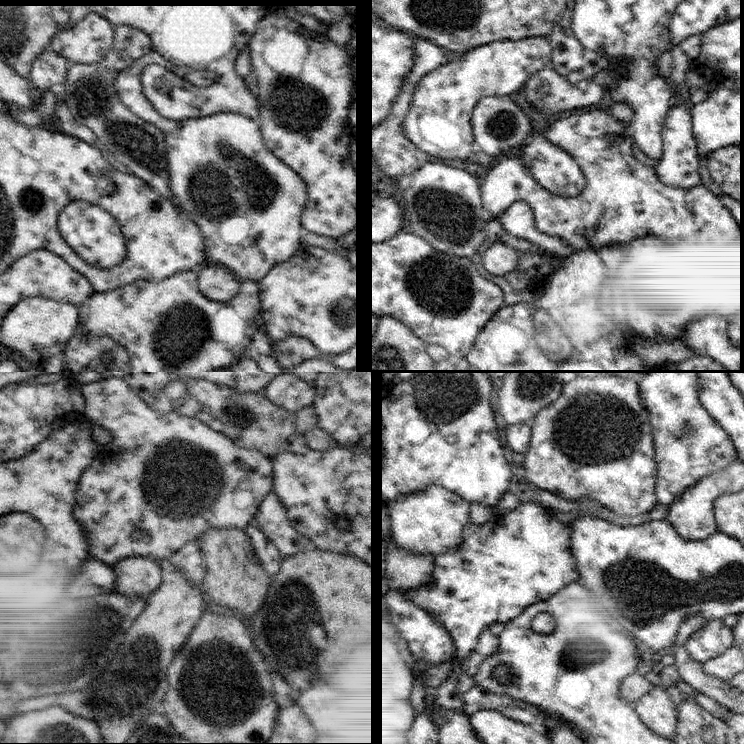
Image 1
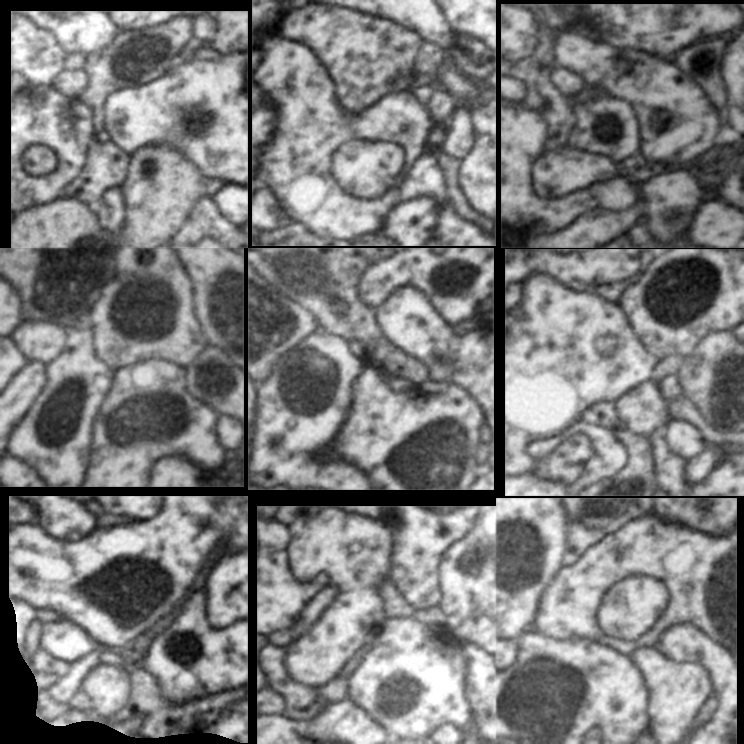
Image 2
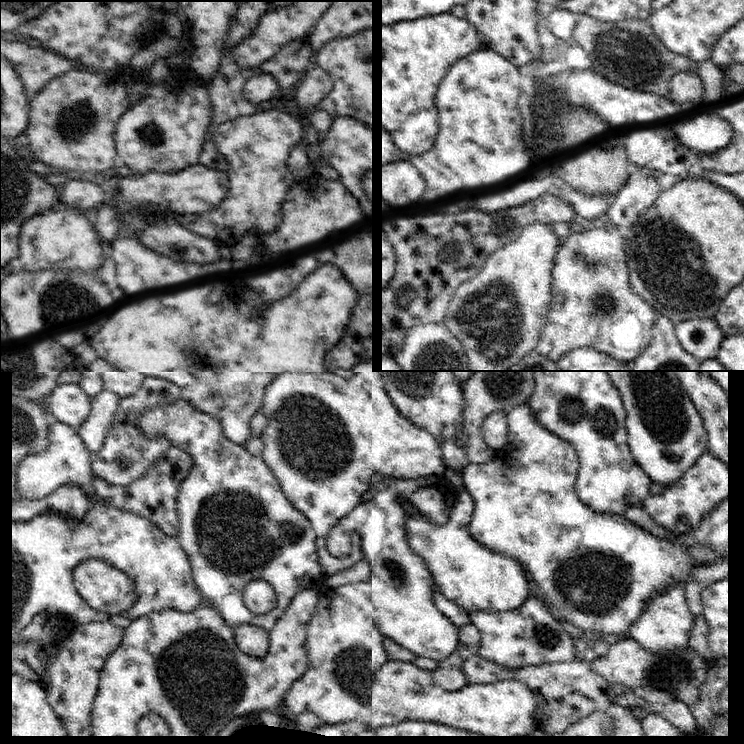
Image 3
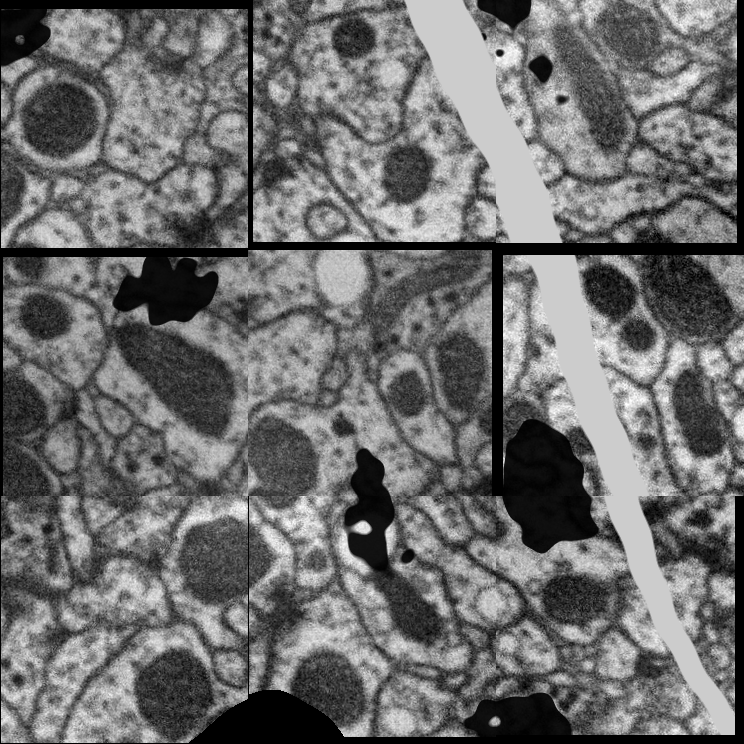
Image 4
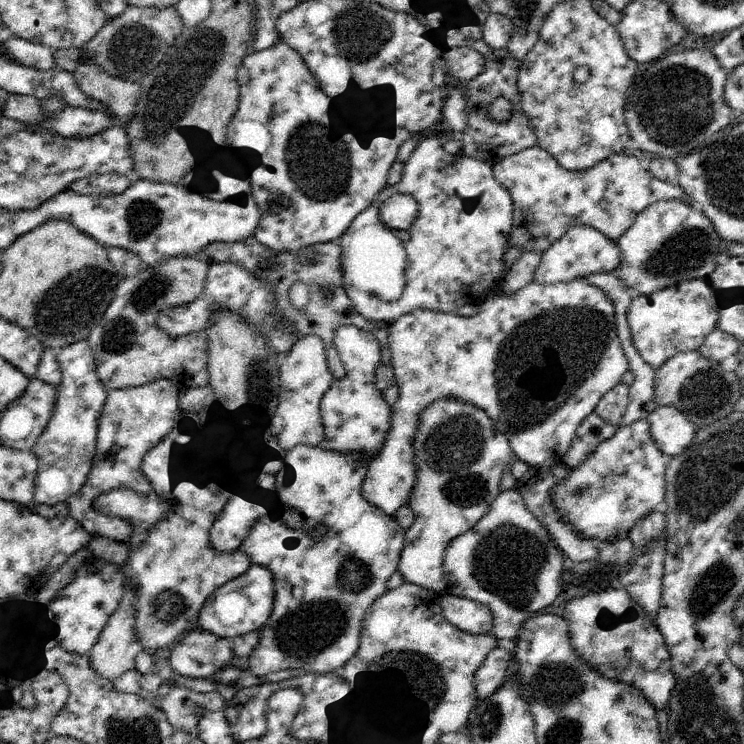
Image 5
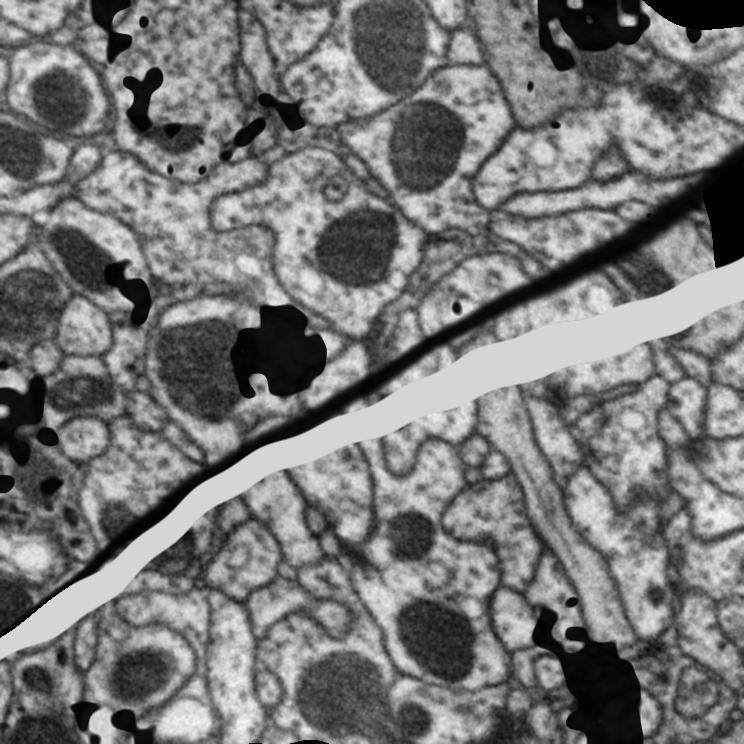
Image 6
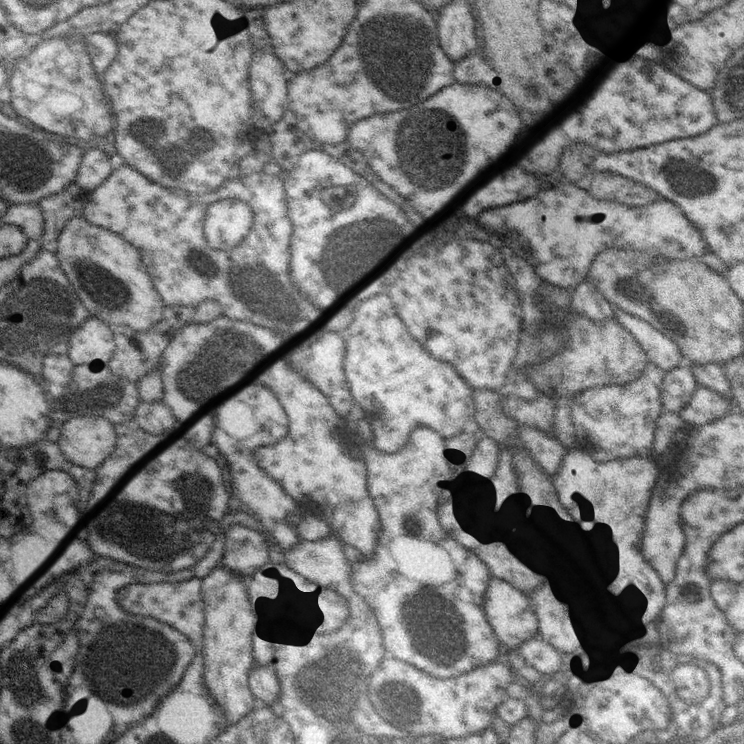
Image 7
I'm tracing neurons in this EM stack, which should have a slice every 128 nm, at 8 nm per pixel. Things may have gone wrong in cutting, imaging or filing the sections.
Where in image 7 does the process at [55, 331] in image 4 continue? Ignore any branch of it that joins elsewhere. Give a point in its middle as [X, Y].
[92, 343]

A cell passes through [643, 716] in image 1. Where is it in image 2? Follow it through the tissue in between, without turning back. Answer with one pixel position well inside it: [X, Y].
[107, 687]

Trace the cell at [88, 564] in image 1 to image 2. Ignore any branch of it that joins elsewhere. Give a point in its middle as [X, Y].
[262, 212]

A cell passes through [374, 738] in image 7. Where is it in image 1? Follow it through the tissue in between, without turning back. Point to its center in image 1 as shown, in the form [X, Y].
[319, 294]

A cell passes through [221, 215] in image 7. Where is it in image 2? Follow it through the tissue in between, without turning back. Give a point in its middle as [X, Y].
[456, 282]

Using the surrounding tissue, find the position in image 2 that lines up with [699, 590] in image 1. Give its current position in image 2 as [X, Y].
[63, 588]

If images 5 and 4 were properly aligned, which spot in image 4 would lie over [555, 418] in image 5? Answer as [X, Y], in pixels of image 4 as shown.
[179, 431]

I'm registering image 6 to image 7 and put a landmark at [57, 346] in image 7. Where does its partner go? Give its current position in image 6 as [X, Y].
[48, 334]

